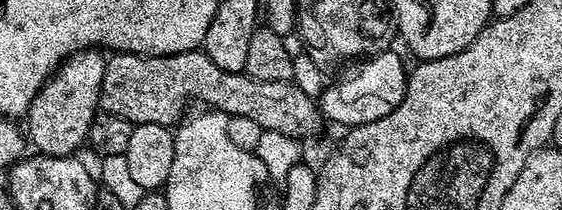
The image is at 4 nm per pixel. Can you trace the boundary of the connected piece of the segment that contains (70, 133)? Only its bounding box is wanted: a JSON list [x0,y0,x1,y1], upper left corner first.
[26,51,106,157]

